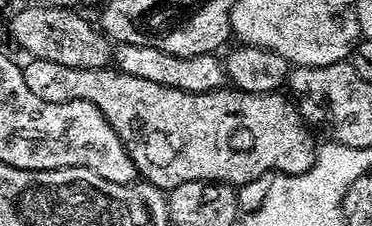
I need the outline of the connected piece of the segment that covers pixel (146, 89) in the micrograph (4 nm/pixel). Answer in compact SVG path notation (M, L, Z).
M40 57L26 63L28 65L24 64L22 70L25 83L33 95L49 103L93 103L105 115L113 131L117 131L129 159L133 159L138 176L145 179L146 184L164 191L175 189L186 181L219 181L222 185L242 187L258 177L266 178L271 174L304 173L315 162L316 134L299 114L294 100L288 99L282 92L246 93L234 87L224 87L212 93L190 93L153 83L153 79L137 79L137 75L123 73L114 67L61 67L61 63L49 63Z

